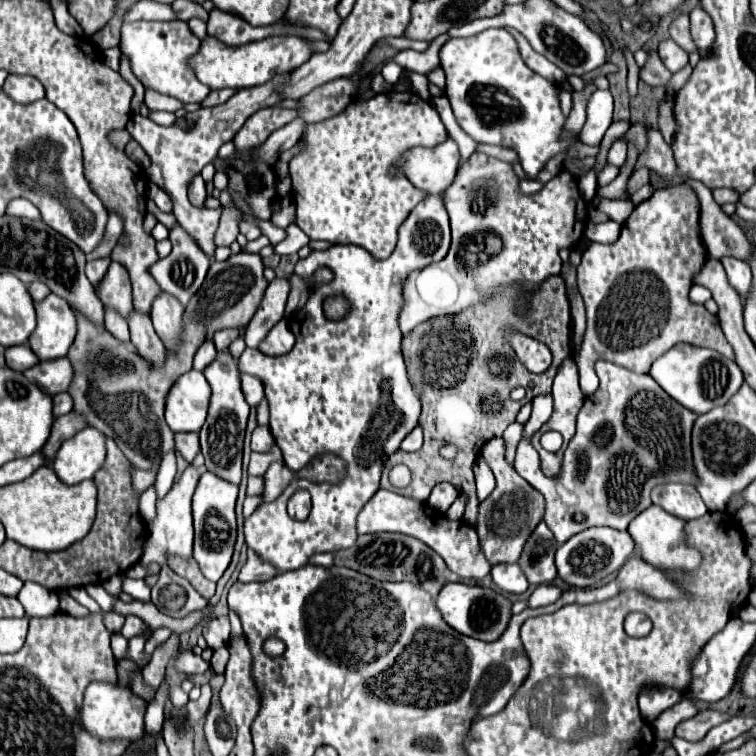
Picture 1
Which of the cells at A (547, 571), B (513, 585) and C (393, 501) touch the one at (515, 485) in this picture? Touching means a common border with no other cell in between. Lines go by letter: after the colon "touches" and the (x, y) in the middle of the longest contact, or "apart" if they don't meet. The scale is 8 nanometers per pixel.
A: touches (527, 539)
B: touches (504, 563)
C: touches (480, 546)

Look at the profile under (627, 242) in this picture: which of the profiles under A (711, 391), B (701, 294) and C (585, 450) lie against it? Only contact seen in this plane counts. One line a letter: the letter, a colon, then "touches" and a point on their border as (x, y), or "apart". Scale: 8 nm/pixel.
A: touches (692, 345)
B: touches (691, 300)
C: touches (612, 363)

